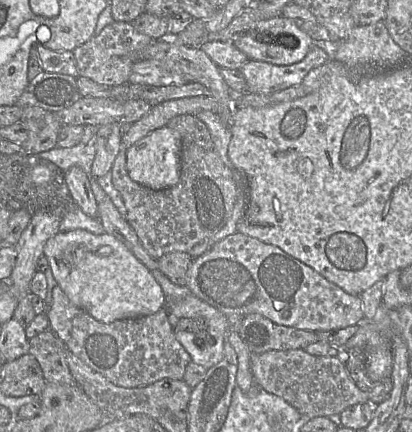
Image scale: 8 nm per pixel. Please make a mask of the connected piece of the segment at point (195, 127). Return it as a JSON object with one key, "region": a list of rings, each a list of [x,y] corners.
{"region":[[[193,115],[173,117],[166,126],[176,130],[182,140],[180,176],[175,185],[163,190],[152,190],[133,181],[126,169],[127,149],[122,145],[110,171],[112,183],[121,194],[127,210],[125,220],[136,233],[142,247],[155,260],[175,251],[187,253],[195,245],[210,239],[224,227],[236,201],[235,178],[218,156],[207,126]]]}

